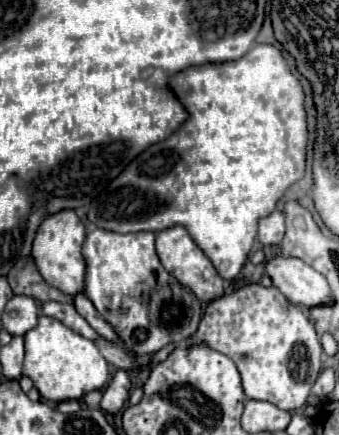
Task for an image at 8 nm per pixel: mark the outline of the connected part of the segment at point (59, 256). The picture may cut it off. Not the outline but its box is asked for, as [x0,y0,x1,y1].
[33,209,85,295]

